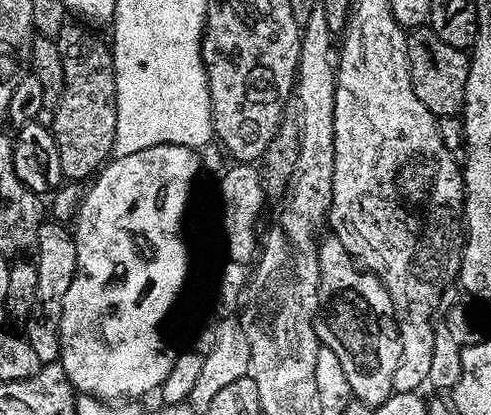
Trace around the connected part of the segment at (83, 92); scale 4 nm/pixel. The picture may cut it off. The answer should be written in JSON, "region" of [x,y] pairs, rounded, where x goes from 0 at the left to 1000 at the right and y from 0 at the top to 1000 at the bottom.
{"region":[[[134,58],[112,92],[126,135],[132,207],[100,308],[114,337],[128,429],[179,436],[232,364],[236,328],[234,181],[220,104],[189,77]]]}

